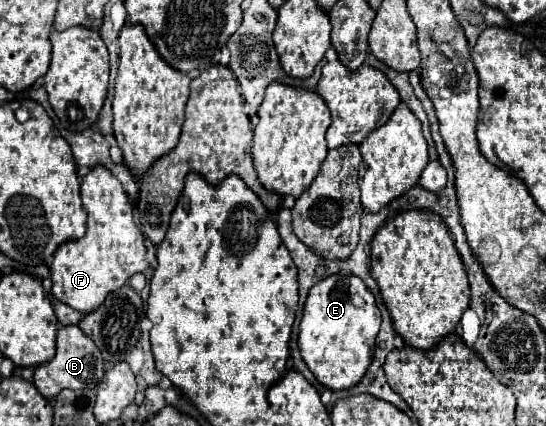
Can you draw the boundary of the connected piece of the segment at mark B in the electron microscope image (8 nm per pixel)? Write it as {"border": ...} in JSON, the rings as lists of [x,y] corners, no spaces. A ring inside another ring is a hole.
{"border":[[[66,325],[58,329],[56,355],[48,363],[34,369],[34,385],[46,399],[54,399],[62,389],[94,389],[102,379],[102,373],[104,359],[94,341],[90,341],[90,337],[84,335],[78,325]]]}

